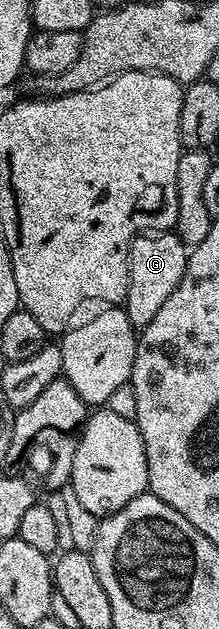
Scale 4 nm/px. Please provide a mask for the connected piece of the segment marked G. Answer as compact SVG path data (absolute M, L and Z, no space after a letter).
M146 232L134 238L129 245L129 283L123 303L134 330L145 330L147 324L155 320L167 296L179 288L179 280L183 280L188 259L189 250L175 232Z

